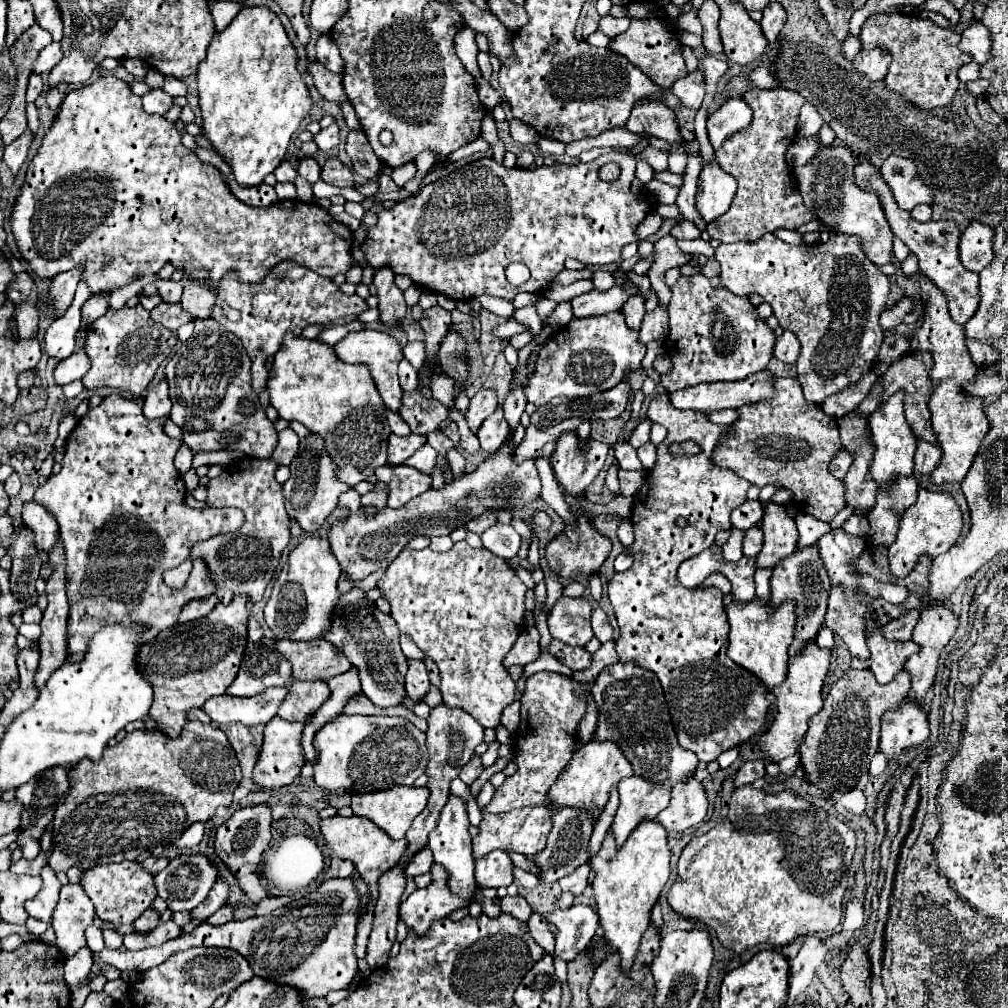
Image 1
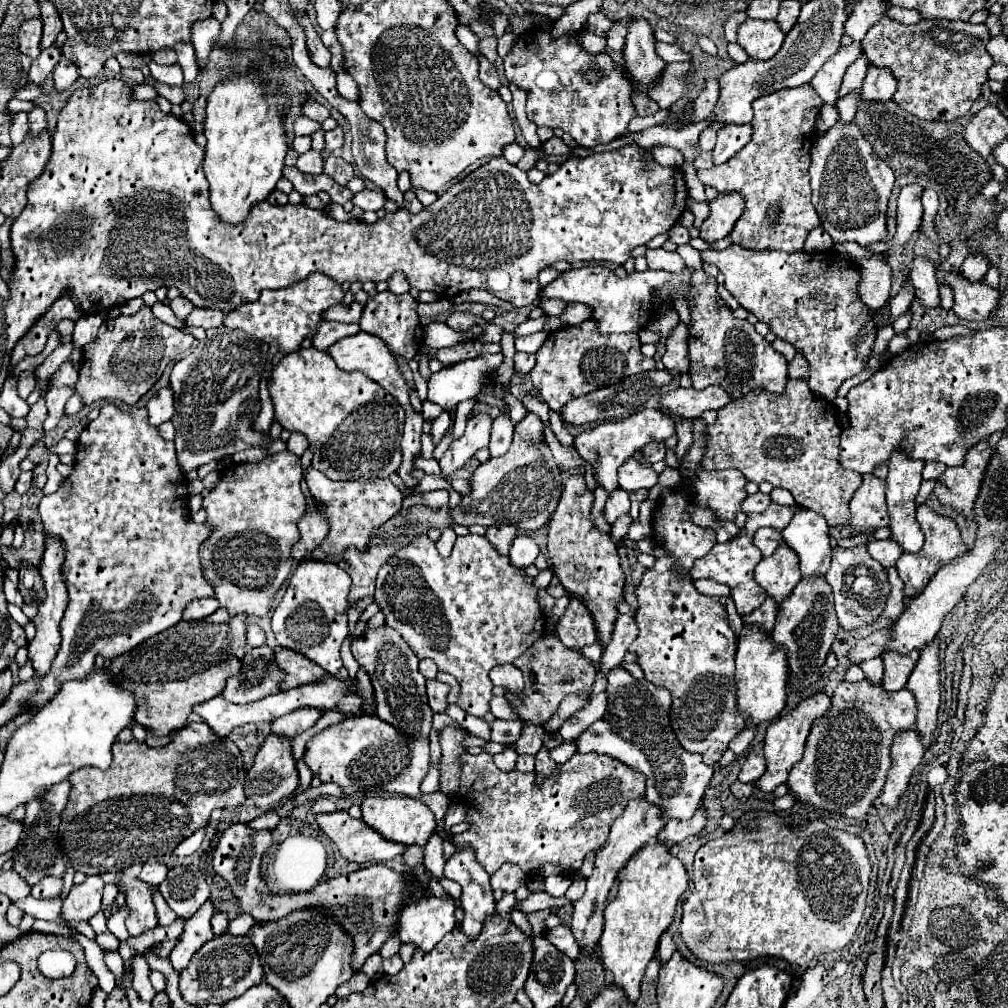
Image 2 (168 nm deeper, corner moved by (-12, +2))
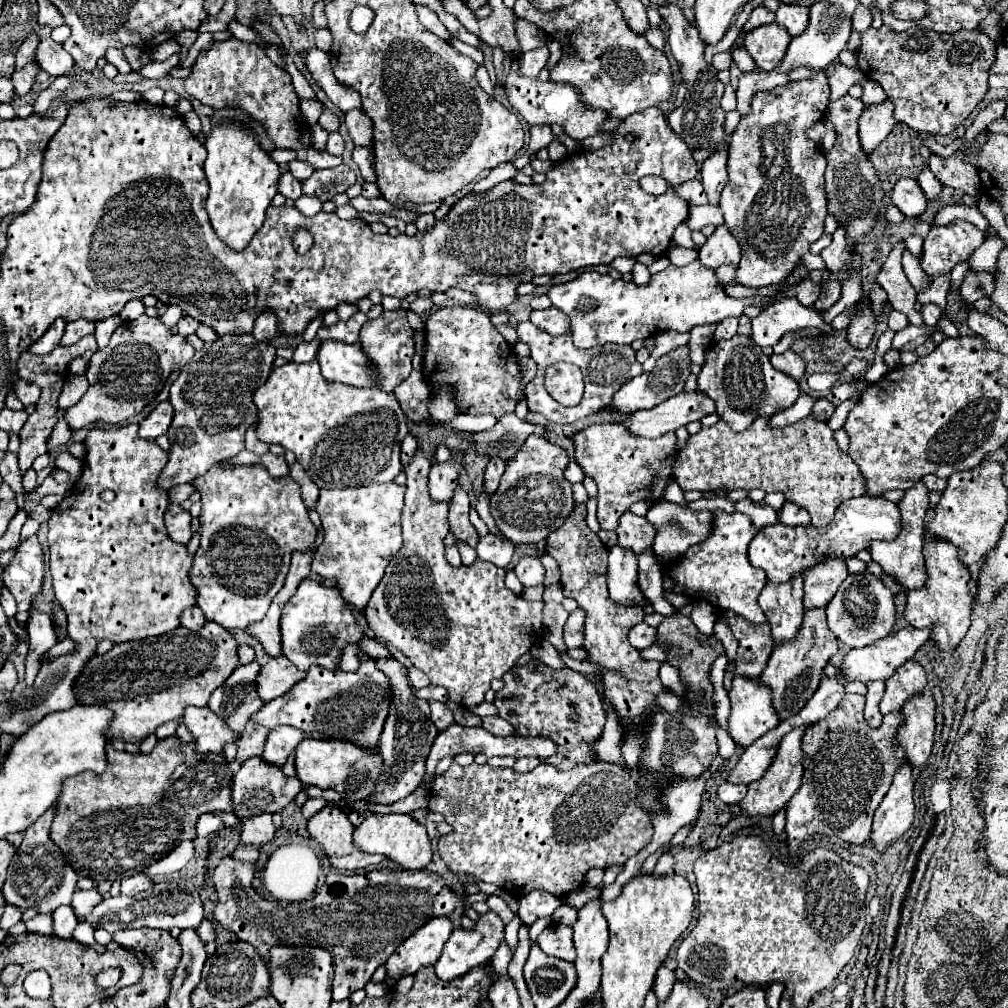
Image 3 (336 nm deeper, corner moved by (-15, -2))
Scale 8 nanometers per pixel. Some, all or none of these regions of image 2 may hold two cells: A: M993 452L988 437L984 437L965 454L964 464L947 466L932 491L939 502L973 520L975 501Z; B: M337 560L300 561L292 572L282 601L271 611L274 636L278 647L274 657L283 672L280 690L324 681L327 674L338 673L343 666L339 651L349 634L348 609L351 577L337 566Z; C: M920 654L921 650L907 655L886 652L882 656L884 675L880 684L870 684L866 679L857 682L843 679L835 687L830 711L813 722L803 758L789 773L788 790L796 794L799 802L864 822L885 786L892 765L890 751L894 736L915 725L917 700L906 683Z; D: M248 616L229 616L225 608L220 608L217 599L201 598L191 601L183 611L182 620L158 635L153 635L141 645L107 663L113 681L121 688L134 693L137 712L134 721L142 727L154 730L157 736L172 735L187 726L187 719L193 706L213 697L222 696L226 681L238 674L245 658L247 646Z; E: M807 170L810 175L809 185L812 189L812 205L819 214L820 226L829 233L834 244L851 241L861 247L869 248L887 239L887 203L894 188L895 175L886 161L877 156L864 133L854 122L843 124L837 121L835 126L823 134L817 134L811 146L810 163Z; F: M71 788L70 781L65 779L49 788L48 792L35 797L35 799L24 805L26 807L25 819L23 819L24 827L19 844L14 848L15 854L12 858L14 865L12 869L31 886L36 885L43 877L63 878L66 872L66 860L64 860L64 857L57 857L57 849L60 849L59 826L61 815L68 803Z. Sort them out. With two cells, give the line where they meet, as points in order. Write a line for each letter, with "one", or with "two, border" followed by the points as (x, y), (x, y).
A: one
B: two, border (278, 646), (300, 652), (318, 664), (327, 673)
C: two, border (881, 682), (888, 691), (905, 688)
D: two, border (219, 608), (199, 620), (182, 620)
E: one
F: one

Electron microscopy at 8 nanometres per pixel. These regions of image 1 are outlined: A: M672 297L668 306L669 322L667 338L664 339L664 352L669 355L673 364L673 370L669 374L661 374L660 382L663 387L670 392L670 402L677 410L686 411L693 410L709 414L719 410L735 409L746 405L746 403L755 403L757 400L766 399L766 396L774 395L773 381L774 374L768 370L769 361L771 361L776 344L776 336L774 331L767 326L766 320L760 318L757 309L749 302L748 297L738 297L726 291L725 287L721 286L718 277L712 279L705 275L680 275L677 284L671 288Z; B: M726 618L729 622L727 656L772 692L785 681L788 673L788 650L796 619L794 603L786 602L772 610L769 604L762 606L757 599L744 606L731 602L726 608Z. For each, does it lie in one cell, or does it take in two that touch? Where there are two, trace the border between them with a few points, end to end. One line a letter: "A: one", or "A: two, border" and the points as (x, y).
A: two, border (767, 370), (760, 370), (736, 381), (698, 382), (670, 393)
B: one

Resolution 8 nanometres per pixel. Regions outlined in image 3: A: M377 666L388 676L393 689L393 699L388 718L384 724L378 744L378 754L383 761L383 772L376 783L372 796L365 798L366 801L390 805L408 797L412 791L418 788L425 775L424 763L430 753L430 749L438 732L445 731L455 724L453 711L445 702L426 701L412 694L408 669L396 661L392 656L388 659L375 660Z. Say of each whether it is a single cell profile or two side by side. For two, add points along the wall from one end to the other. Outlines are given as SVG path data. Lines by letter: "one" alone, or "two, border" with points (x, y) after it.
A: two, border (429, 702), (428, 715), (438, 731)

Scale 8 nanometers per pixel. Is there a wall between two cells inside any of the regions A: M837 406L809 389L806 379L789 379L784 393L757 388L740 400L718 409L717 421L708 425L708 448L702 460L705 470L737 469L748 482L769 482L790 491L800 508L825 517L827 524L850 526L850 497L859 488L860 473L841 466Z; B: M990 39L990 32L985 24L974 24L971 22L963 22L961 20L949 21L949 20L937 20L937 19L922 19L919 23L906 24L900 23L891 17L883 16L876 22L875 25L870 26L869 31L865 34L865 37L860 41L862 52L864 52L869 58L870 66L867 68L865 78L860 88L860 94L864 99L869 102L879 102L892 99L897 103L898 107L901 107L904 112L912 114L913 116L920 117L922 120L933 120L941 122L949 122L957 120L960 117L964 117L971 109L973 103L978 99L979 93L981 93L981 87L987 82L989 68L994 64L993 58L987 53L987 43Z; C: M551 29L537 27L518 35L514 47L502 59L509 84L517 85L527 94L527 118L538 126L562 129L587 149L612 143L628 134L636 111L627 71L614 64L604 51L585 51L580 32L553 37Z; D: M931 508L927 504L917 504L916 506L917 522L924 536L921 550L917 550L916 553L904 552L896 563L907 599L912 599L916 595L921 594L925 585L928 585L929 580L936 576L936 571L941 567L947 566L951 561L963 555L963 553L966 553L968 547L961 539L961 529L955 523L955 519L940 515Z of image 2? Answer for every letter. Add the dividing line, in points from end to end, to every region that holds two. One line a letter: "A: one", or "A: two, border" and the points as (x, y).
A: one
B: two, border (870, 64), (882, 65), (892, 73), (896, 81), (892, 98)
C: one
D: one

